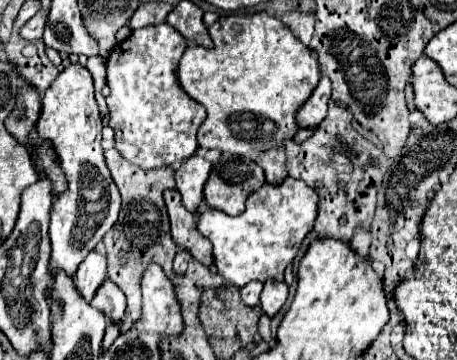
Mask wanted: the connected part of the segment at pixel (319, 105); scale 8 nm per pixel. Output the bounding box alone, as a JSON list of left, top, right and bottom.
[298,76,332,128]

